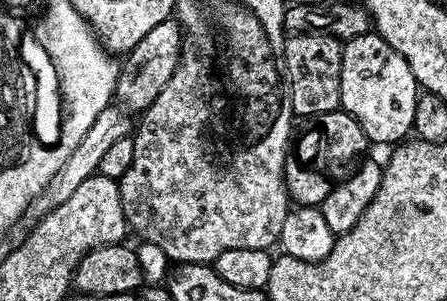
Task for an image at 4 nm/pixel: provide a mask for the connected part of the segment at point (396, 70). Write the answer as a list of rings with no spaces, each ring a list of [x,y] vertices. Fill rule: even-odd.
[[[375,32],[358,35],[358,39],[343,42],[342,87],[340,108],[345,109],[366,131],[373,146],[395,146],[413,132],[414,107],[418,86],[406,59],[394,51]]]

